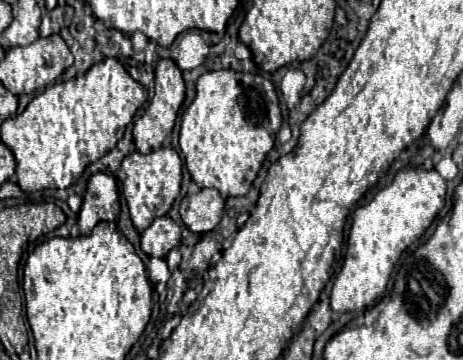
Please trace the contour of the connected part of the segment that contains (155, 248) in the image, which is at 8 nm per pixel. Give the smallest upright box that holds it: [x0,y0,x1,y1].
[140,215,180,257]

